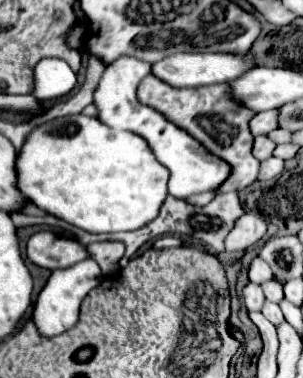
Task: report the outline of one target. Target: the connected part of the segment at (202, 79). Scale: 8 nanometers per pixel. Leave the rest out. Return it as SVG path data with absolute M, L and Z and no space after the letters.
M174 54L168 56L160 62L154 62L150 68L150 74L156 78L162 78L162 82L168 82L168 86L178 86L178 88L198 88L198 86L206 86L206 84L222 84L222 82L230 82L238 76L242 76L244 72L248 72L250 68L254 68L254 58L250 58L248 54Z

